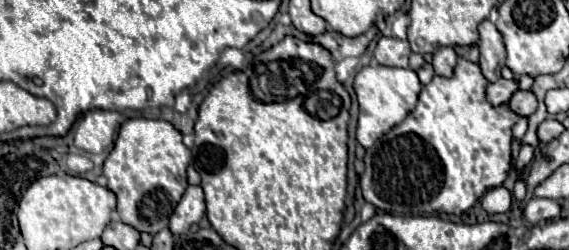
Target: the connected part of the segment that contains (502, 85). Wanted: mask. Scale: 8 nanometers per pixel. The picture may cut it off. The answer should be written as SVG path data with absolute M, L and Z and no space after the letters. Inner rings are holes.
M499 78L495 84L489 84L487 86L487 100L493 106L501 106L501 104L505 104L511 98L511 94L515 90L517 90L517 82L515 80Z

